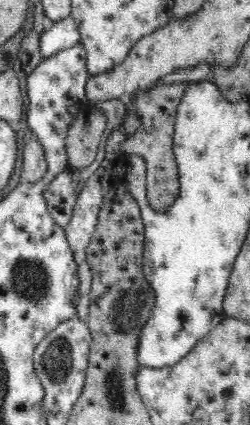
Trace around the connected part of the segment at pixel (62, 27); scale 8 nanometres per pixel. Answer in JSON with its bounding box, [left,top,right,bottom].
[40,16,80,58]

